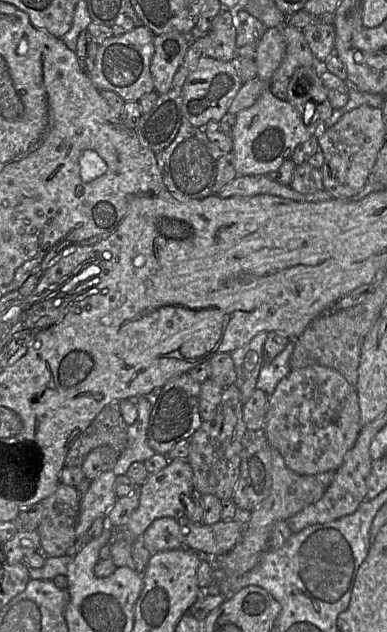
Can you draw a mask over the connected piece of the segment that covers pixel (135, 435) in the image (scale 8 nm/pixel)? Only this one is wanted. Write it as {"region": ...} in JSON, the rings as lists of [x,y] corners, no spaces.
{"region":[[[140,396],[136,407],[137,418],[127,427],[126,447],[112,470],[116,477],[125,475],[132,463],[144,462],[155,454],[147,442],[147,428],[152,405],[145,397]]]}

